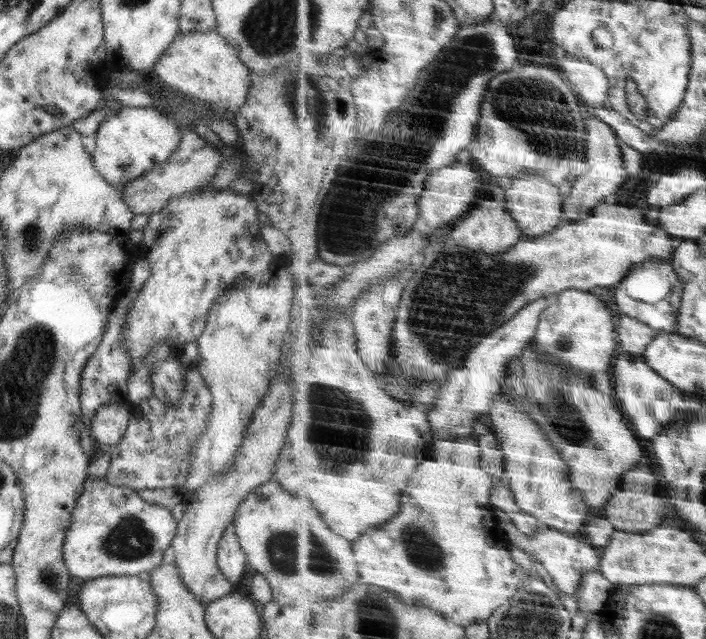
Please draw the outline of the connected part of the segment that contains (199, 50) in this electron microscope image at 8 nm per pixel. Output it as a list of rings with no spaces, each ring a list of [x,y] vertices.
[[[215,30],[179,32],[152,70],[172,90],[197,98],[232,116],[246,102],[253,77],[251,71],[238,59],[236,50]]]

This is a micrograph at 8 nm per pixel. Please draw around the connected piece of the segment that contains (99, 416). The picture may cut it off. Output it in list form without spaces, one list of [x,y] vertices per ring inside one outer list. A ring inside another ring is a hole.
[[[118,402],[116,405],[102,406],[92,416],[90,432],[97,446],[117,445],[130,421],[132,404],[130,402]]]

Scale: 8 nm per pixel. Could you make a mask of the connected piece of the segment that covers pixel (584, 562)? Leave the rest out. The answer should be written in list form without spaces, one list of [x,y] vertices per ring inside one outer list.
[[[497,508],[497,515],[502,521],[504,532],[508,534],[507,537],[511,540],[512,545],[522,548],[531,556],[537,556],[548,569],[554,584],[560,591],[576,595],[582,586],[585,574],[601,570],[601,562],[603,561],[602,549],[596,548],[592,544],[586,544],[586,542],[580,542],[578,538],[574,538],[572,533],[544,526],[543,530],[539,533],[529,535],[520,530],[519,526],[516,526],[516,523],[513,521],[513,518],[502,509]]]

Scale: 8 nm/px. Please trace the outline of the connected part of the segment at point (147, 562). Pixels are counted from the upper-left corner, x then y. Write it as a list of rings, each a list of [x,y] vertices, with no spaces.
[[[88,478],[64,531],[64,564],[77,580],[111,576],[145,576],[170,553],[177,522],[170,509],[144,501],[135,489]]]

